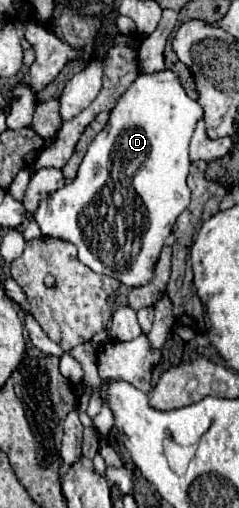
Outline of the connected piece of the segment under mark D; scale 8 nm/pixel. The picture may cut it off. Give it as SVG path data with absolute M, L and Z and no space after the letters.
M164 68L160 72L154 72L154 74L140 74L130 86L128 90L122 94L122 98L116 102L116 106L112 108L110 112L110 120L106 124L106 128L92 140L92 144L88 146L88 152L80 164L80 170L78 170L78 176L68 182L64 188L52 192L48 198L44 198L40 202L40 206L36 208L34 212L34 220L40 224L40 230L44 236L52 236L52 238L60 238L60 240L66 240L66 242L72 242L76 248L78 248L78 258L82 260L82 264L86 264L88 268L92 268L94 272L100 272L100 274L106 274L106 276L112 276L116 280L120 280L122 284L134 288L134 286L142 286L142 284L148 284L150 282L150 276L152 276L152 268L158 260L158 254L164 246L164 238L170 236L170 230L172 230L172 224L176 222L176 218L188 208L190 204L190 188L186 186L186 178L188 178L188 168L190 168L190 160L188 160L188 144L190 144L190 138L192 138L192 132L196 128L196 122L204 118L204 110L202 106L192 100L178 74L170 68Z

